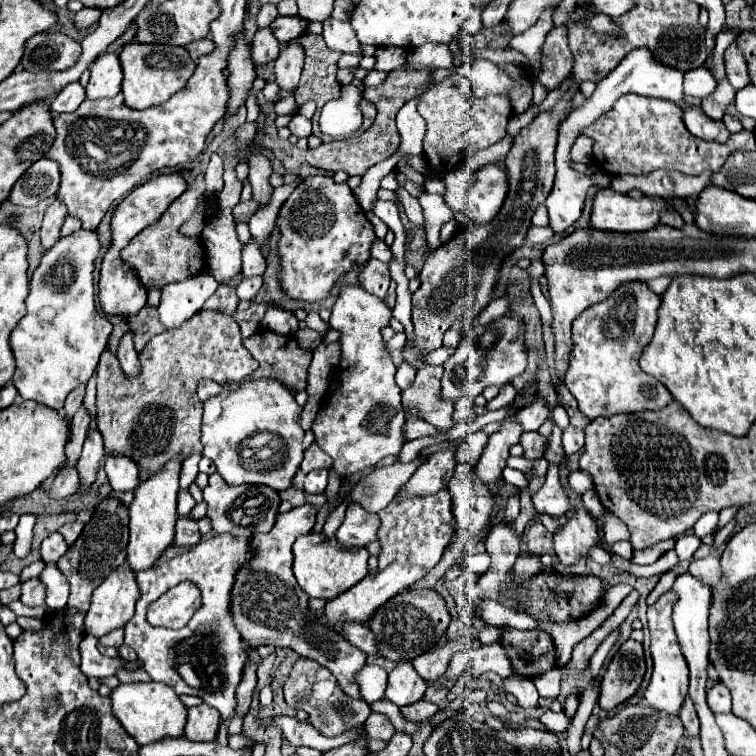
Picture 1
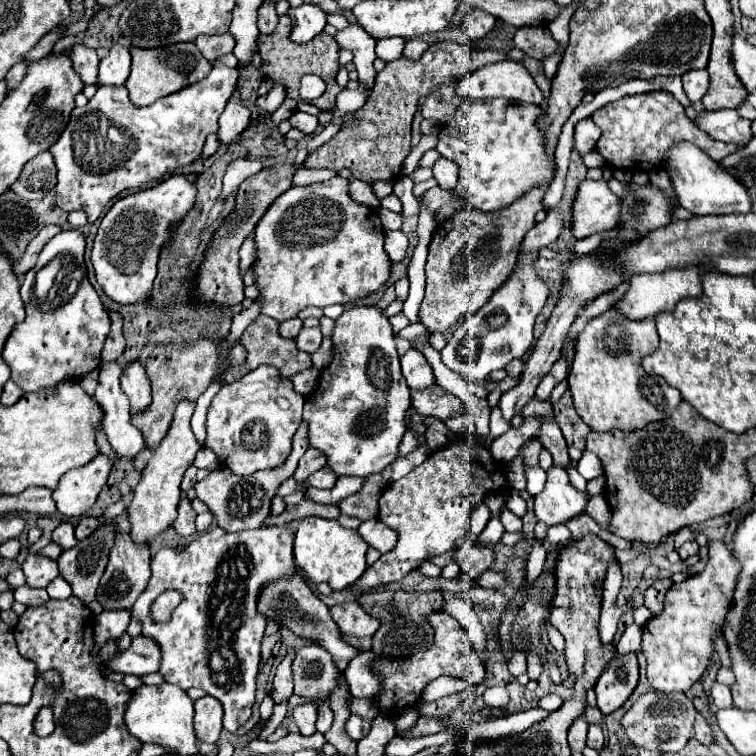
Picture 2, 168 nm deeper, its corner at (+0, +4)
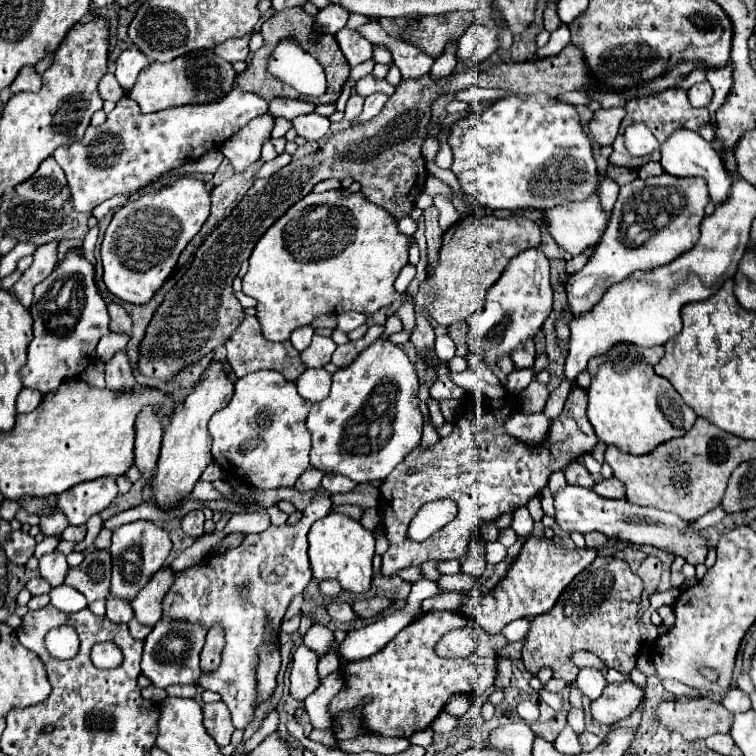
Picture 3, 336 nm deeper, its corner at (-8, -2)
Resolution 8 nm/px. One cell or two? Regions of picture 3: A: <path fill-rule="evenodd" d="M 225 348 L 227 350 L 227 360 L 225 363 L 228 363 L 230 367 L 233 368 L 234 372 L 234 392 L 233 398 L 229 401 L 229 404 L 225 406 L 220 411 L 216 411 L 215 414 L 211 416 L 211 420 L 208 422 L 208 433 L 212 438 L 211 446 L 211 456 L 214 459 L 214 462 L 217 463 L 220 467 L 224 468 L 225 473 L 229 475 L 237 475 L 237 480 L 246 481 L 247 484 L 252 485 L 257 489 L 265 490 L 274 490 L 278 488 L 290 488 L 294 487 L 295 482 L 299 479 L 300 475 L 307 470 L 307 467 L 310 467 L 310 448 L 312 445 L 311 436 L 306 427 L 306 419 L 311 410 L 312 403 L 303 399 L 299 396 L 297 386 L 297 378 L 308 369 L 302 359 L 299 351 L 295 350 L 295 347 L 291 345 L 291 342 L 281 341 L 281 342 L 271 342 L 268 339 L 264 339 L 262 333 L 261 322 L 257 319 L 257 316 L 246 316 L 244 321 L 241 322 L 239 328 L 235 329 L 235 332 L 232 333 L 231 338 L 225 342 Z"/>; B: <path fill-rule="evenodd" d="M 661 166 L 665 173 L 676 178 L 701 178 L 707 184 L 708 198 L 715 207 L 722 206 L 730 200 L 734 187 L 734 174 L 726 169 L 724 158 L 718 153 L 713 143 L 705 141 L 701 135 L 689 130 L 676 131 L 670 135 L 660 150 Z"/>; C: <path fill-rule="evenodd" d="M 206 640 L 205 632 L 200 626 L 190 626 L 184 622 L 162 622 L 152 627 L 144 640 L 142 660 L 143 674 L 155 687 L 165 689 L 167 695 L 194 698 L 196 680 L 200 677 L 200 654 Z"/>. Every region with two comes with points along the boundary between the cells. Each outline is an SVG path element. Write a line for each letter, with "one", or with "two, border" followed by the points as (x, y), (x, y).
A: two, border (235, 378), (242, 377), (254, 370), (271, 369), (294, 383)
B: one
C: two, border (194, 685), (192, 683), (170, 684), (164, 688)

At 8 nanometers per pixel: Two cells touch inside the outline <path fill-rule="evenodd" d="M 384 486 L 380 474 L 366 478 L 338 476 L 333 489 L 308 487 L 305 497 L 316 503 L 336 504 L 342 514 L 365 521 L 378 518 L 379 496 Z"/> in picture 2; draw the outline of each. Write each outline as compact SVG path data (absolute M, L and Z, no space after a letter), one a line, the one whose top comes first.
M380 474L368 475L365 485L358 493L344 497L338 501L342 514L357 517L361 521L378 518L379 496L384 489L384 482Z
M338 476L333 489L321 490L314 487L308 487L306 498L316 503L337 504L338 501L358 493L365 485L365 477L356 476Z

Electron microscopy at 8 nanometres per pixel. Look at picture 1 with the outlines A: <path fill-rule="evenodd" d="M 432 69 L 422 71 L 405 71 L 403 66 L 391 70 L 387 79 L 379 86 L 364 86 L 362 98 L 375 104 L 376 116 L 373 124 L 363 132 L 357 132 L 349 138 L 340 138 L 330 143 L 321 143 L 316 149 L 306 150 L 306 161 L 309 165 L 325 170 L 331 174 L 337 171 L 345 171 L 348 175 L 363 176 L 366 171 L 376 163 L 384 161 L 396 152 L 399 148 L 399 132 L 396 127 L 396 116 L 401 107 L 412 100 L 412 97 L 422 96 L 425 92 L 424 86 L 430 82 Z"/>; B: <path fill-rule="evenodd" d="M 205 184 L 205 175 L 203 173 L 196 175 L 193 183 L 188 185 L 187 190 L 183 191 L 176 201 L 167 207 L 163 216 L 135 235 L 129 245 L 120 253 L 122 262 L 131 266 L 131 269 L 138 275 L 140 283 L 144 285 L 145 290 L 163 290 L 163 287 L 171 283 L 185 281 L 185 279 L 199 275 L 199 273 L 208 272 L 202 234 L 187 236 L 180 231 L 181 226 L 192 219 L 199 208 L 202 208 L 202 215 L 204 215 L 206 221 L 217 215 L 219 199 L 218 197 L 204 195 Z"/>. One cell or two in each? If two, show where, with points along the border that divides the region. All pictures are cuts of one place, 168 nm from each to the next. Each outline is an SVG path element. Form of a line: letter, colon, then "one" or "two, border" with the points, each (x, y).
A: one
B: one

